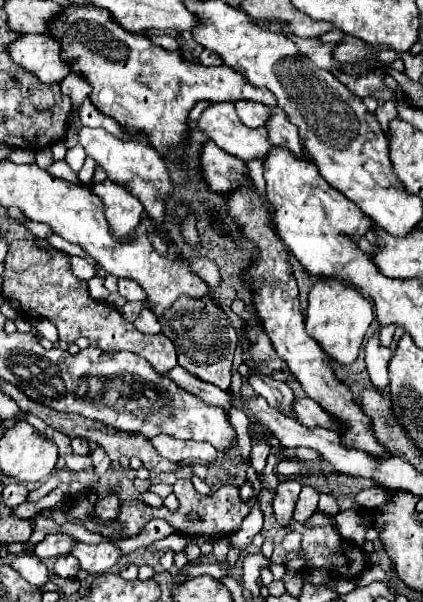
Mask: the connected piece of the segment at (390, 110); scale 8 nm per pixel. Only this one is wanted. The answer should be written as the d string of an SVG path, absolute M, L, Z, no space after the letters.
M383 102L383 104L375 110L375 116L377 116L381 128L387 132L387 124L389 124L389 120L397 118L397 114L395 114L395 104L393 104L393 102Z

